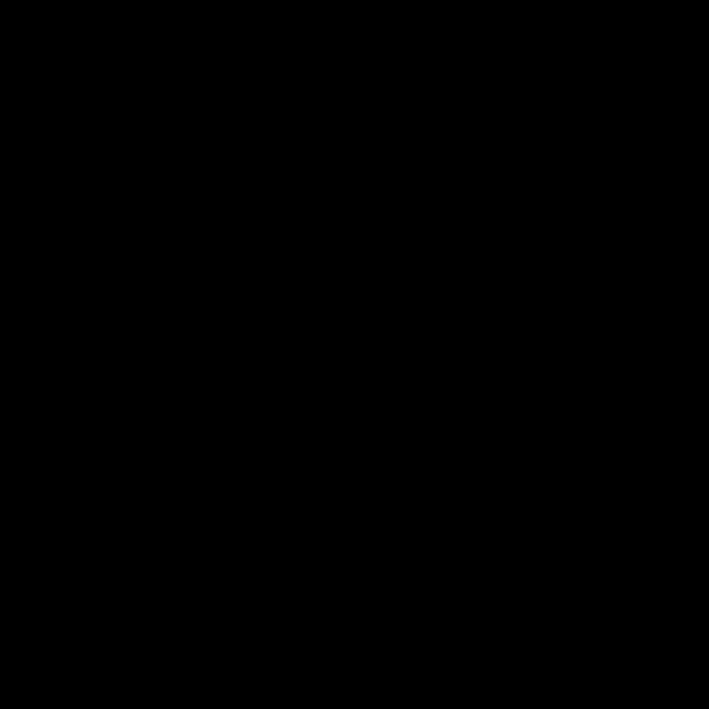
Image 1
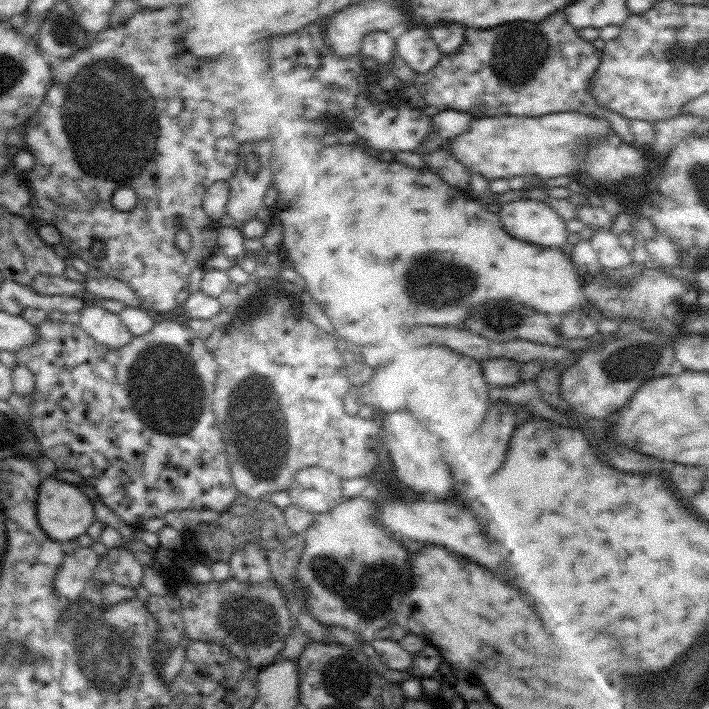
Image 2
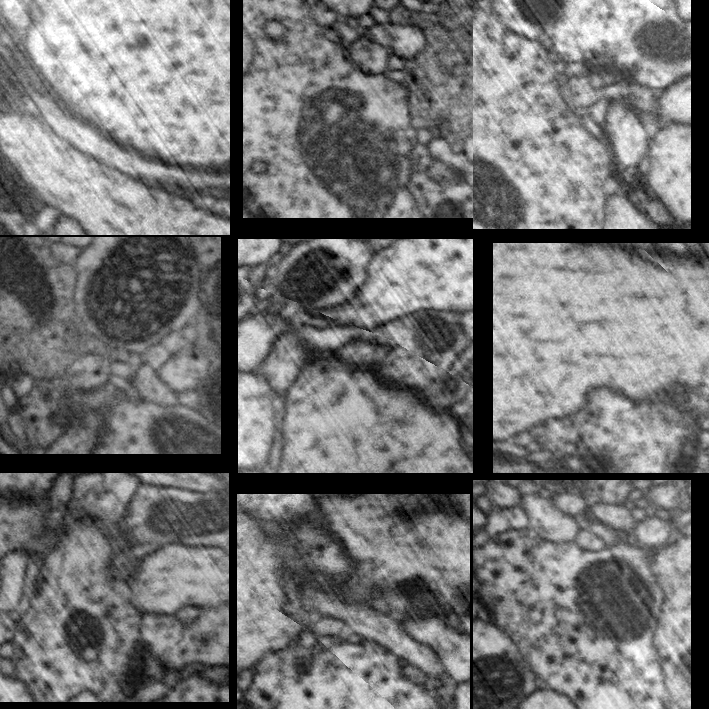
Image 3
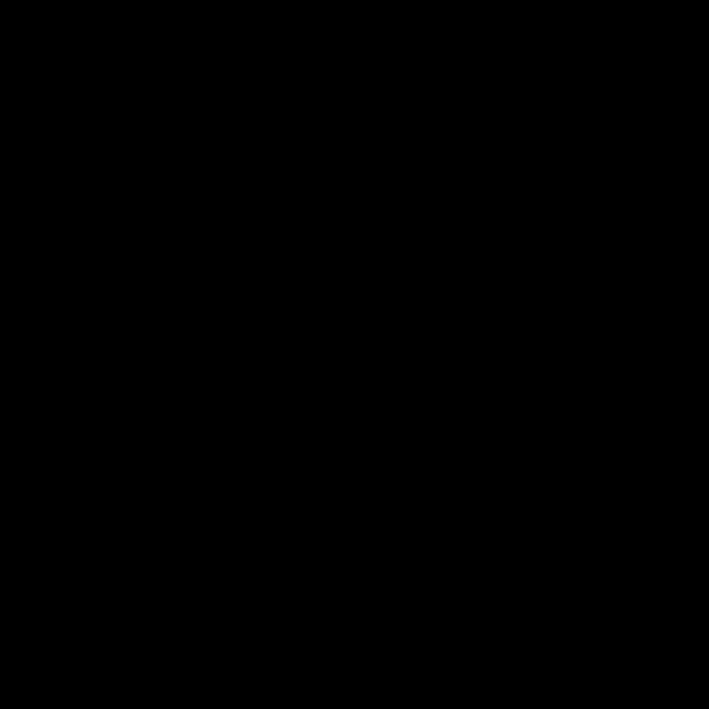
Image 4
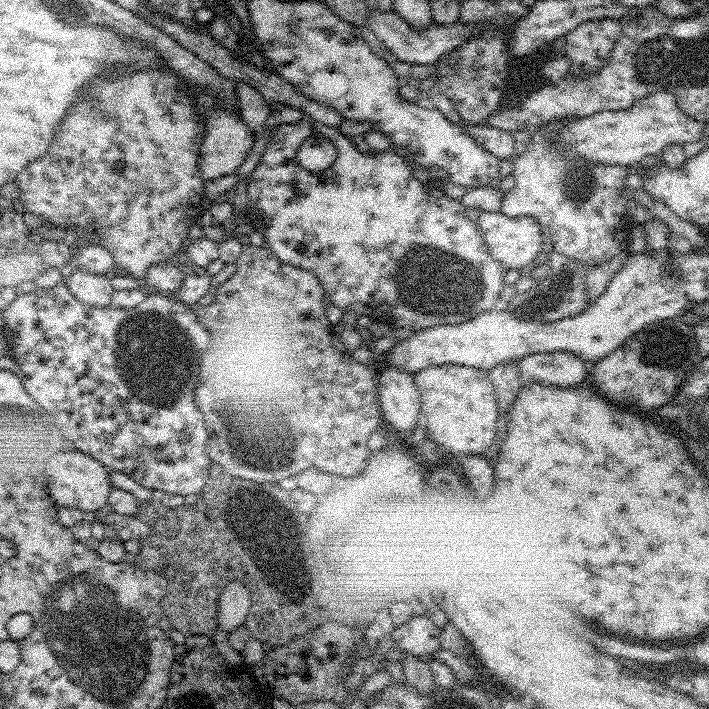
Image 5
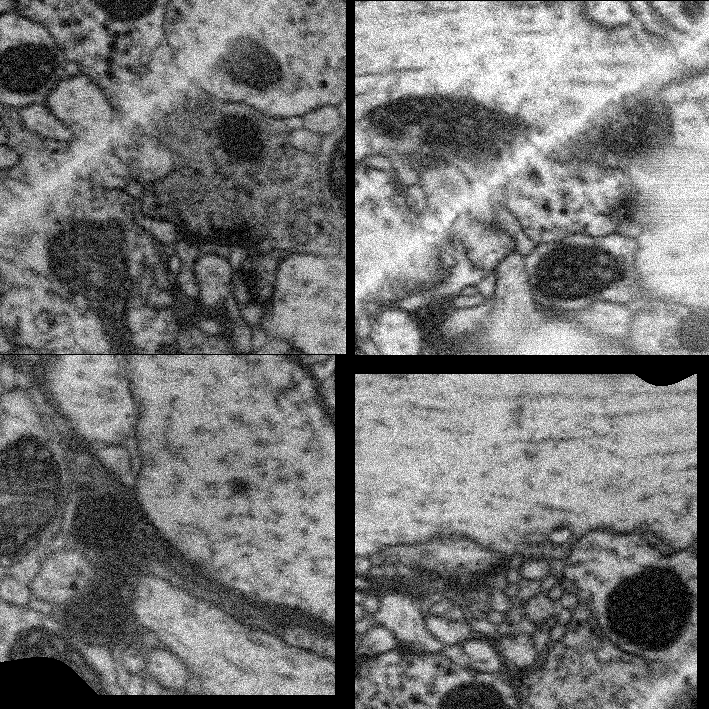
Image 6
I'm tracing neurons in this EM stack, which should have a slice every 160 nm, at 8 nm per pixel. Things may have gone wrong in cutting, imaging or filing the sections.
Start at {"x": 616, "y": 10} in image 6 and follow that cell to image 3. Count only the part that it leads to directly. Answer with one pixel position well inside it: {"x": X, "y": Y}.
{"x": 78, "y": 637}

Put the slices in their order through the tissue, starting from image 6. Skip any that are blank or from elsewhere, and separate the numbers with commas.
6, 3, 5, 2

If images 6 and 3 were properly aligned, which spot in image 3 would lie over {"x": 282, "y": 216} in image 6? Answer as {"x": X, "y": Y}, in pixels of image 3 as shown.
{"x": 44, "y": 329}

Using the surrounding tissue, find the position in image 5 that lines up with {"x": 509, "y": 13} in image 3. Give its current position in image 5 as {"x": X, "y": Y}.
{"x": 280, "y": 249}

